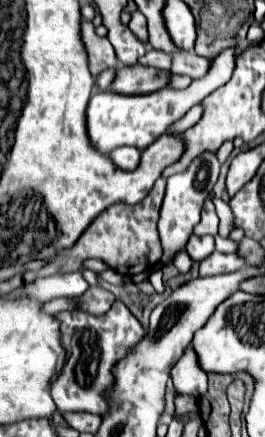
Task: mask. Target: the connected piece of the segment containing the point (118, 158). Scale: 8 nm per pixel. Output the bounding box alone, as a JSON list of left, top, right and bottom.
[110,146,140,170]

